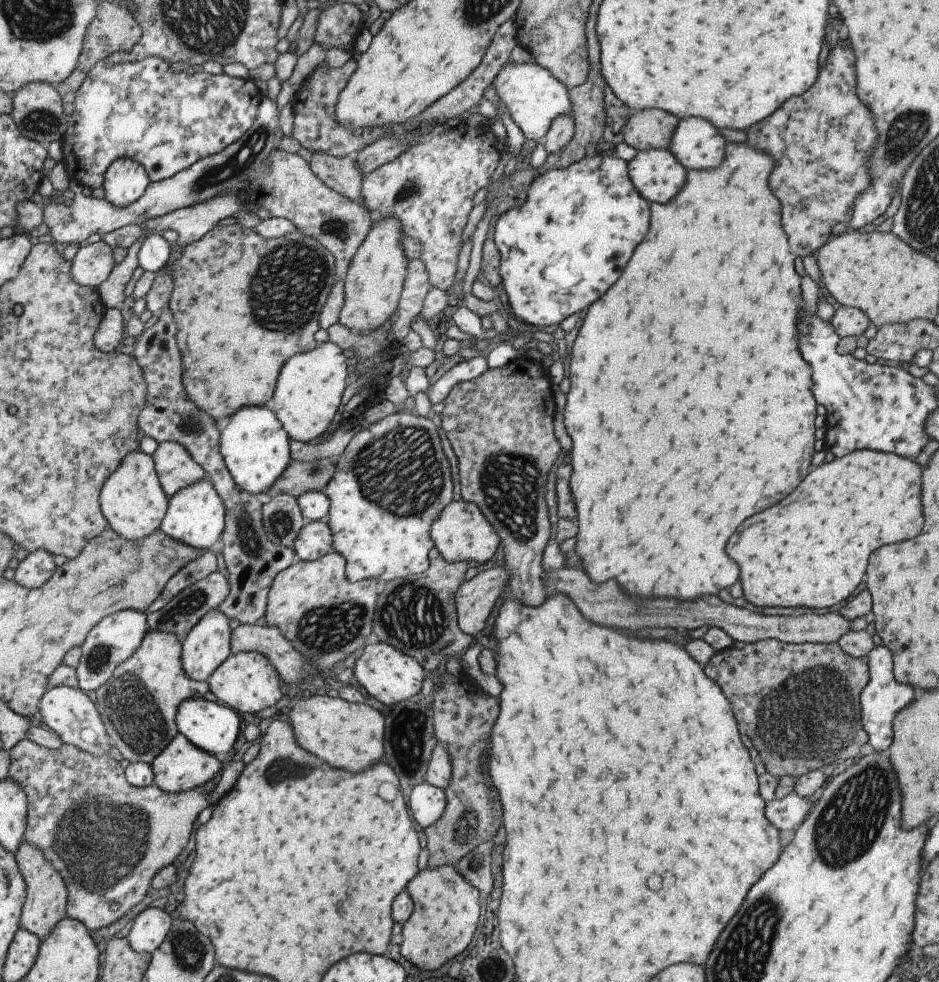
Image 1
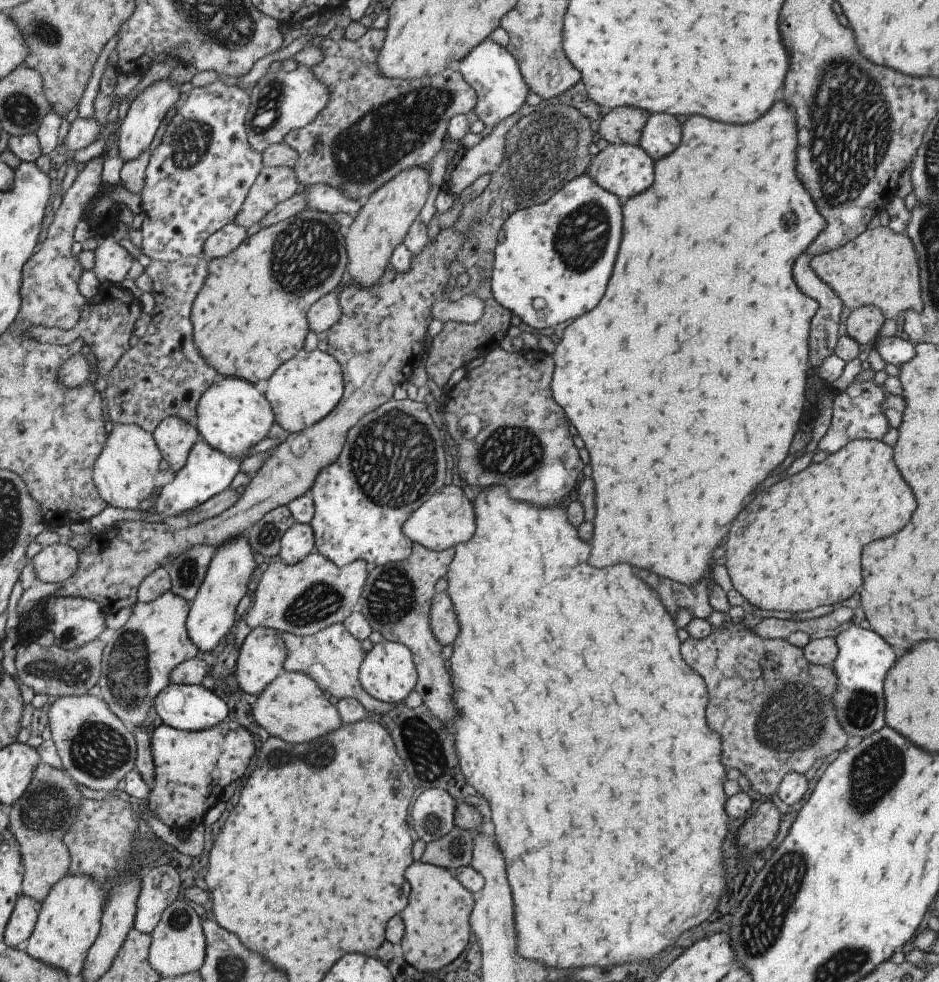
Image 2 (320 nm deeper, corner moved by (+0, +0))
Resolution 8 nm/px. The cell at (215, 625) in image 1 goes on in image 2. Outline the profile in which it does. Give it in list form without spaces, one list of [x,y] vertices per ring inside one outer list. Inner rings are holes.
[[[241,534],[239,538],[233,538],[214,550],[211,564],[194,600],[189,604],[185,620],[187,637],[200,652],[211,651],[229,633],[236,607],[247,591],[249,578],[258,567],[258,560],[249,548],[246,534]]]

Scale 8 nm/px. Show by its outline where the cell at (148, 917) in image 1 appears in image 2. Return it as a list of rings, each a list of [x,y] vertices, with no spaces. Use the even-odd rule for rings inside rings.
[[[161,862],[151,867],[141,881],[132,928],[150,935],[165,908],[176,900],[180,885],[173,864]]]

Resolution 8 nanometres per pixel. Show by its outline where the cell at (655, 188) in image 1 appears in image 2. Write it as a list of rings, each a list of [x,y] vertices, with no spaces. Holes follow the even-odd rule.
[[[619,144],[608,145],[597,154],[591,156],[589,166],[585,174],[597,183],[597,186],[604,188],[607,192],[613,193],[620,202],[643,192],[651,184],[651,160],[645,154],[645,150],[639,145]]]

